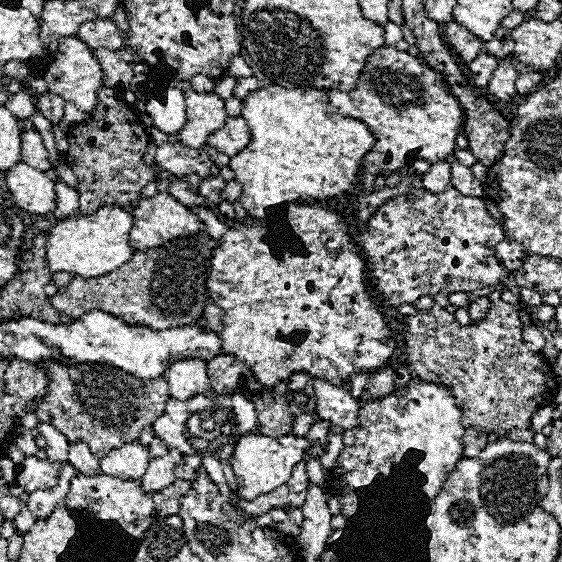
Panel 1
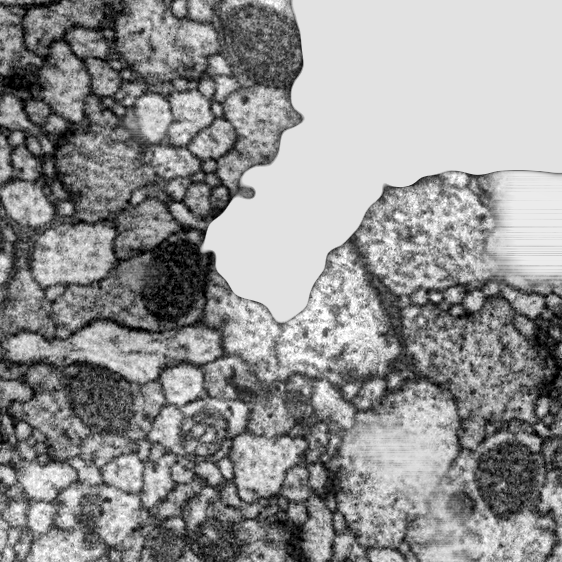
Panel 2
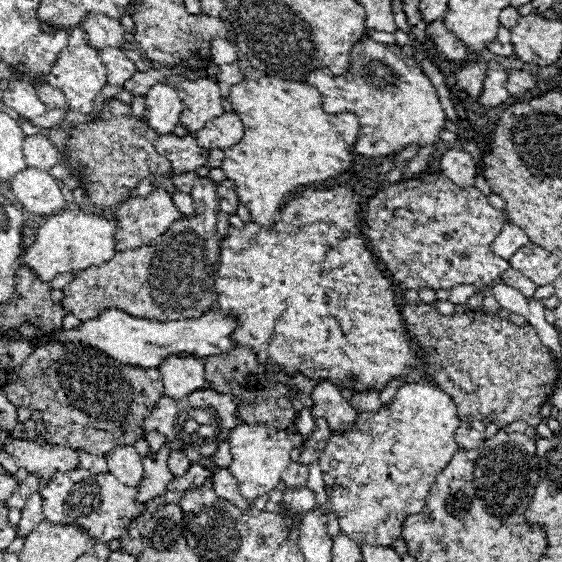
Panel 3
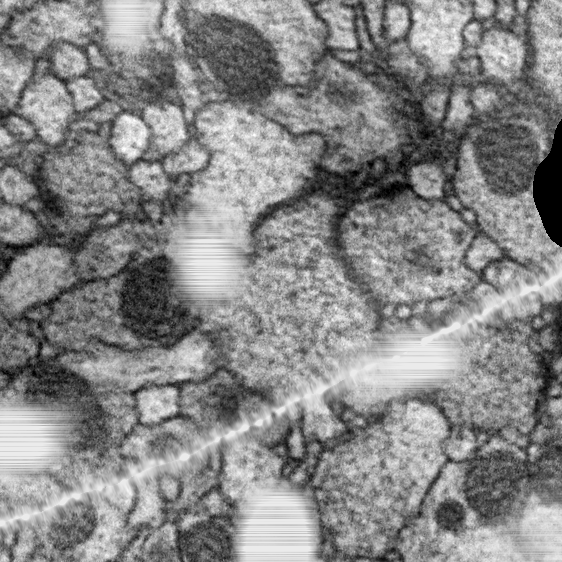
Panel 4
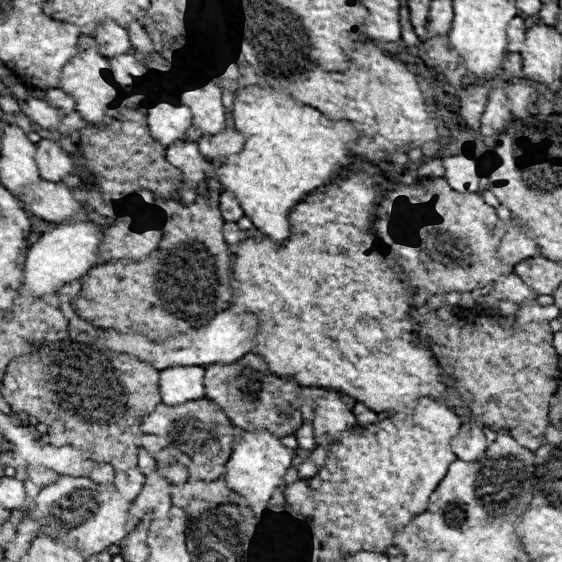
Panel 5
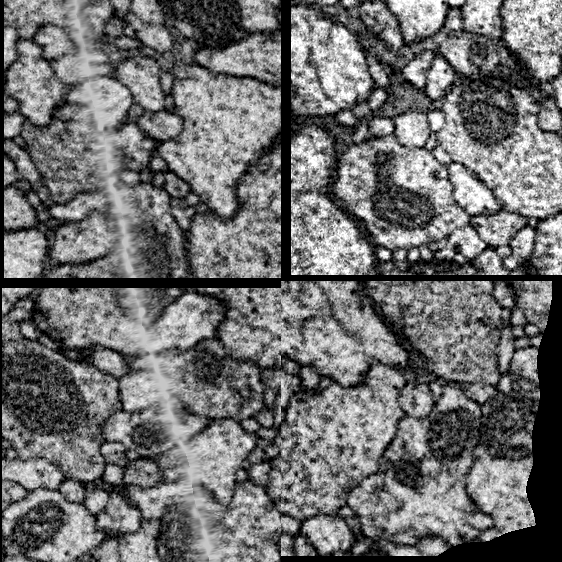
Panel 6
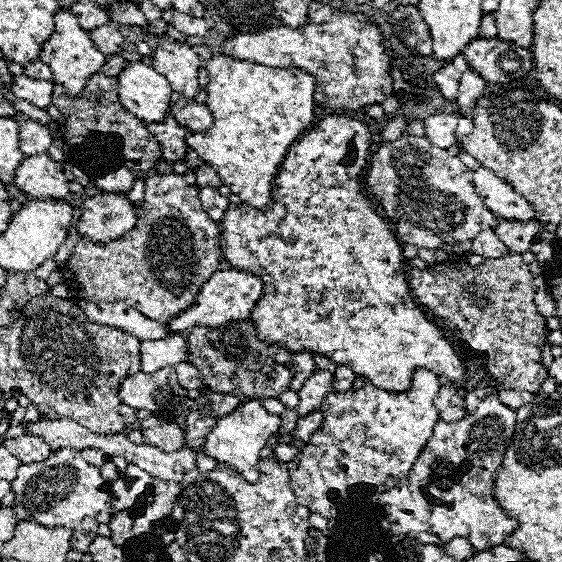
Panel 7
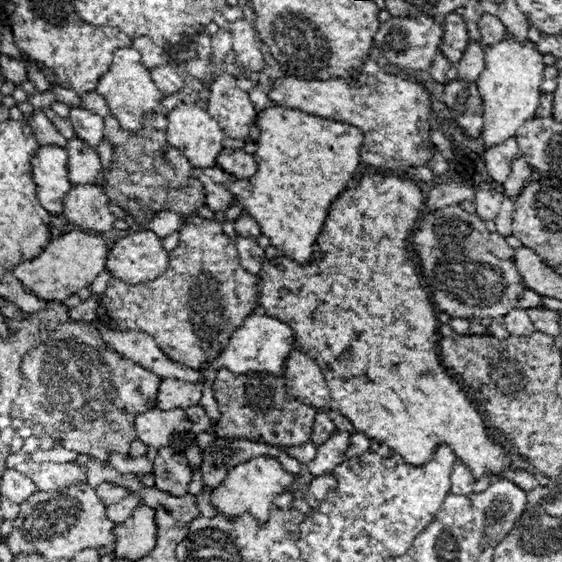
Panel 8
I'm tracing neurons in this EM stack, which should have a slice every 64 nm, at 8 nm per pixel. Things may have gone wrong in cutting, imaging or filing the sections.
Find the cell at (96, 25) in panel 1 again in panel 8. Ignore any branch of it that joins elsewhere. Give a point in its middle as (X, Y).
(152, 55)

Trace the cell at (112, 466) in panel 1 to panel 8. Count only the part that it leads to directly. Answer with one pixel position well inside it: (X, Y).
(120, 511)

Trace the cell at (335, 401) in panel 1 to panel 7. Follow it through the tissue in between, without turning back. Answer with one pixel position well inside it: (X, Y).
(312, 396)

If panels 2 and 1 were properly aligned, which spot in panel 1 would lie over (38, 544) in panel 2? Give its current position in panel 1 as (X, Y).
(35, 534)

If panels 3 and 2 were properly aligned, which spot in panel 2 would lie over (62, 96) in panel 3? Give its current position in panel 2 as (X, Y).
(52, 110)

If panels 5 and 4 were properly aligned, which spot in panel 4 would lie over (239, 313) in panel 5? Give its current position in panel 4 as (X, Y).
(210, 330)

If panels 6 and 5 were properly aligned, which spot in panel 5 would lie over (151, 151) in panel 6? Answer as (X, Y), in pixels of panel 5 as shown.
(208, 173)

